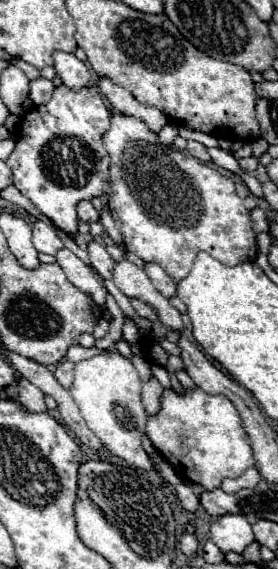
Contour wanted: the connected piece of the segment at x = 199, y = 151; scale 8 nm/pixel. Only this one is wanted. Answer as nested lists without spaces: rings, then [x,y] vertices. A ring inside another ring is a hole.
[[[188,142],[188,148],[186,148],[194,158],[198,158],[198,160],[204,160],[204,162],[210,162],[210,154],[208,154],[208,150],[202,146],[202,144],[198,144],[198,142]]]

